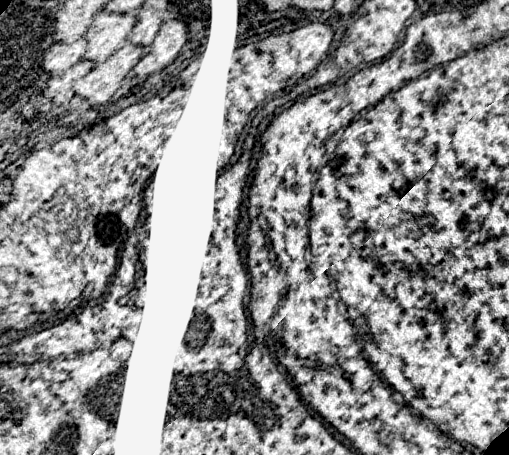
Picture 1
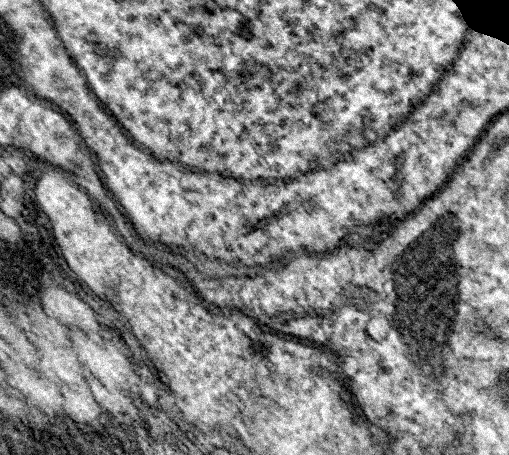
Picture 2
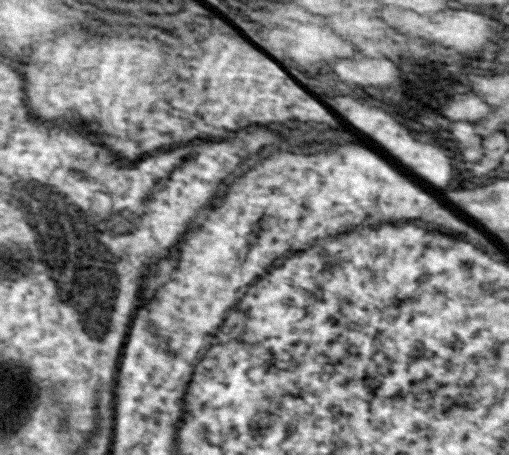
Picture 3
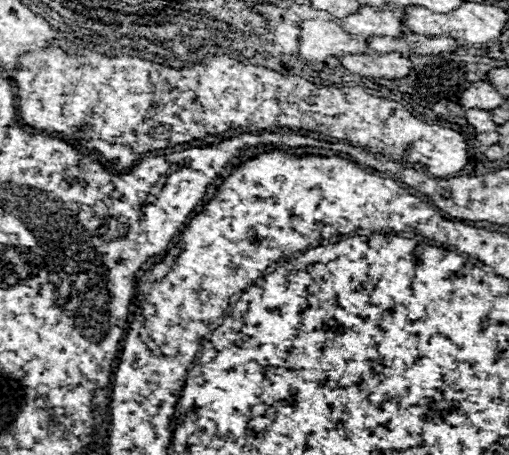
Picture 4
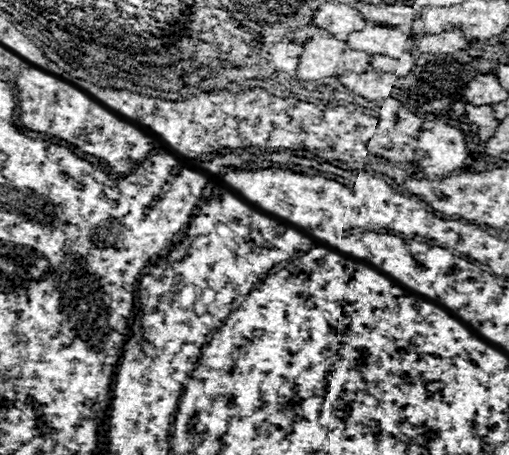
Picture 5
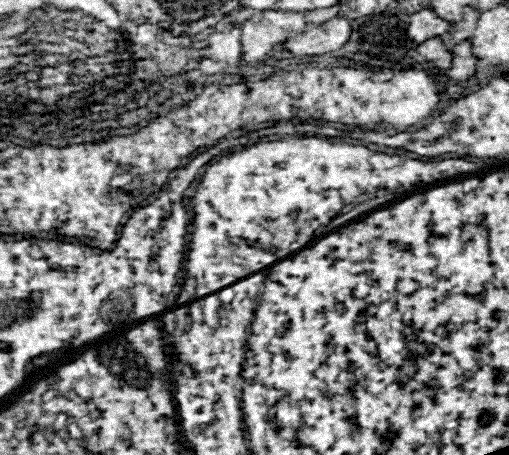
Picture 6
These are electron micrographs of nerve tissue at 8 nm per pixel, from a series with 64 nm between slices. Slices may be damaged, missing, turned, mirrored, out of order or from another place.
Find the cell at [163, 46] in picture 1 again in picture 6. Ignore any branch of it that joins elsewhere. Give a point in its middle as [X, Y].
[332, 36]

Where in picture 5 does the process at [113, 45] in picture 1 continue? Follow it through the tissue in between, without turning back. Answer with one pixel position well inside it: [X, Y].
[374, 40]

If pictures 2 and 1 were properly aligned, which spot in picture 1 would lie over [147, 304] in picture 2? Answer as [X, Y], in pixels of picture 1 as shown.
[156, 121]

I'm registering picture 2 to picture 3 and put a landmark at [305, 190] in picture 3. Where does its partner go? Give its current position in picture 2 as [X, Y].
[205, 229]

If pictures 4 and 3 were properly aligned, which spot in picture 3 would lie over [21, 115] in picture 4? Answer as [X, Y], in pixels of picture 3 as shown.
[27, 109]

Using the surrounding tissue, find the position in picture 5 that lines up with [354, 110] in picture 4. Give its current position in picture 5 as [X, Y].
[346, 129]

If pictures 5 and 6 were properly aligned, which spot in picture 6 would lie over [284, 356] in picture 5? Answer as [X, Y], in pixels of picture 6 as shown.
[322, 326]

